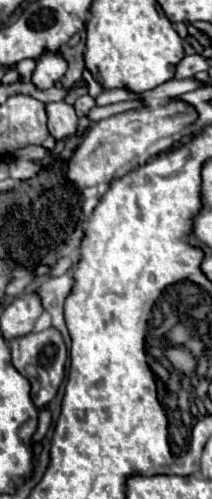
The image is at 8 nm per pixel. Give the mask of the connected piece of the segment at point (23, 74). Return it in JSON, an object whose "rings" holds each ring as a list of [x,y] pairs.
{"rings":[[[24,59],[16,65],[16,69],[18,69],[18,72],[20,73],[21,83],[31,82],[32,72],[34,70],[35,64],[35,60]]]}

